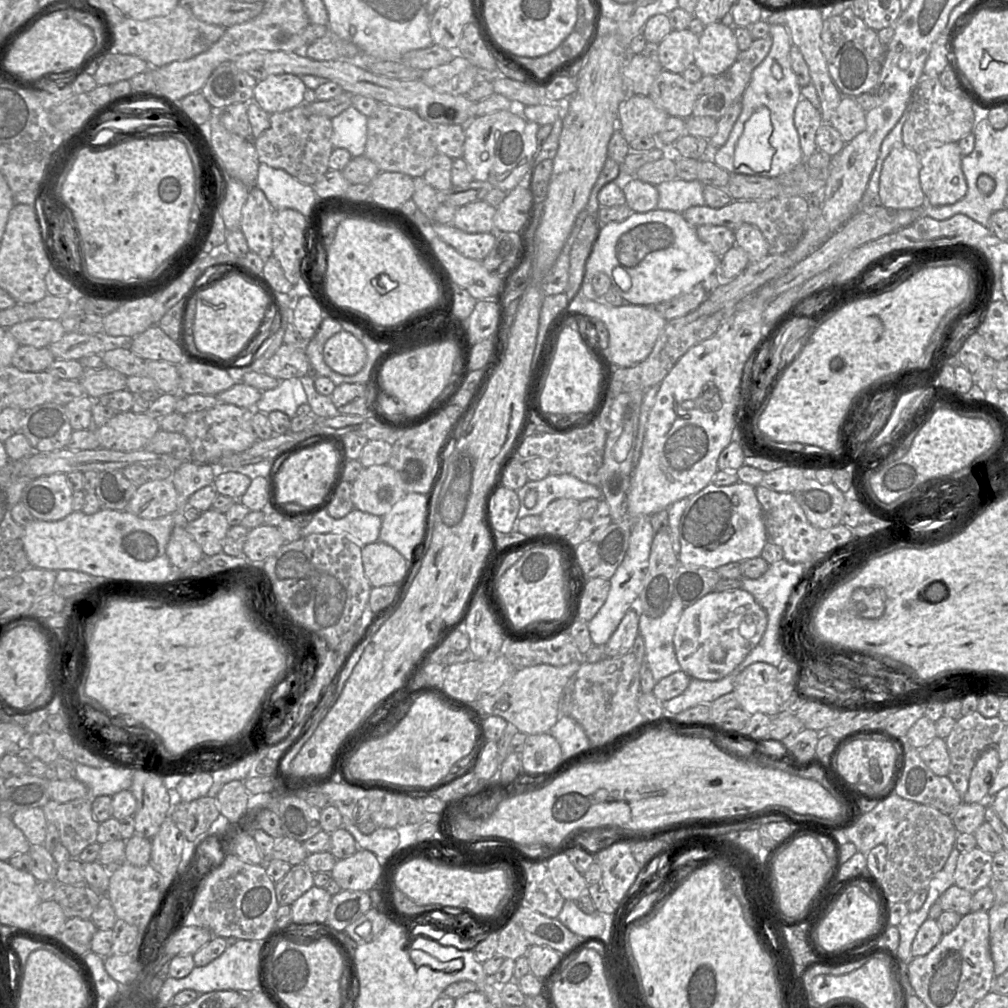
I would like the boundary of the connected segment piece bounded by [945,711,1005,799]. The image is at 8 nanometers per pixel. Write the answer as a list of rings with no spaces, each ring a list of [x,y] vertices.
[[[974,711],[967,715],[961,715],[956,720],[952,731],[947,736],[945,741],[950,757],[948,778],[951,780],[962,799],[967,792],[970,774],[976,760],[989,746],[997,746],[997,743],[1003,734],[1004,727],[1005,722],[1003,722],[998,715],[986,718],[978,711]]]

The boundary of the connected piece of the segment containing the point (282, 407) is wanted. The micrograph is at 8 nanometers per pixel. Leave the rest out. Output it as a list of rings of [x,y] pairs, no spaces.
[[[299,378],[282,380],[276,388],[261,392],[261,398],[255,404],[254,410],[264,414],[281,411],[293,418],[297,408],[307,403],[307,396]]]

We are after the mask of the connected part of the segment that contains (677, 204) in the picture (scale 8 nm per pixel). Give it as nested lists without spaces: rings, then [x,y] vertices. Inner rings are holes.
[[[674,179],[656,186],[659,193],[657,209],[683,213],[693,206],[705,206],[703,184],[697,179]]]

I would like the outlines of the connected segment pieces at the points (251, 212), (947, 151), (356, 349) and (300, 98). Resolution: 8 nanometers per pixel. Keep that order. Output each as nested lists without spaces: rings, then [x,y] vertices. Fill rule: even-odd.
[[[251,186],[242,207],[240,230],[246,238],[250,251],[259,255],[264,261],[272,256],[273,212],[262,190],[257,186]]]
[[[952,142],[919,153],[920,186],[932,206],[951,205],[967,193],[967,182],[961,168],[958,143]]]
[[[342,330],[326,341],[323,357],[333,372],[342,376],[354,376],[364,368],[367,351],[353,334]]]
[[[271,75],[257,82],[253,101],[269,115],[281,113],[304,104],[306,89],[300,76]]]

